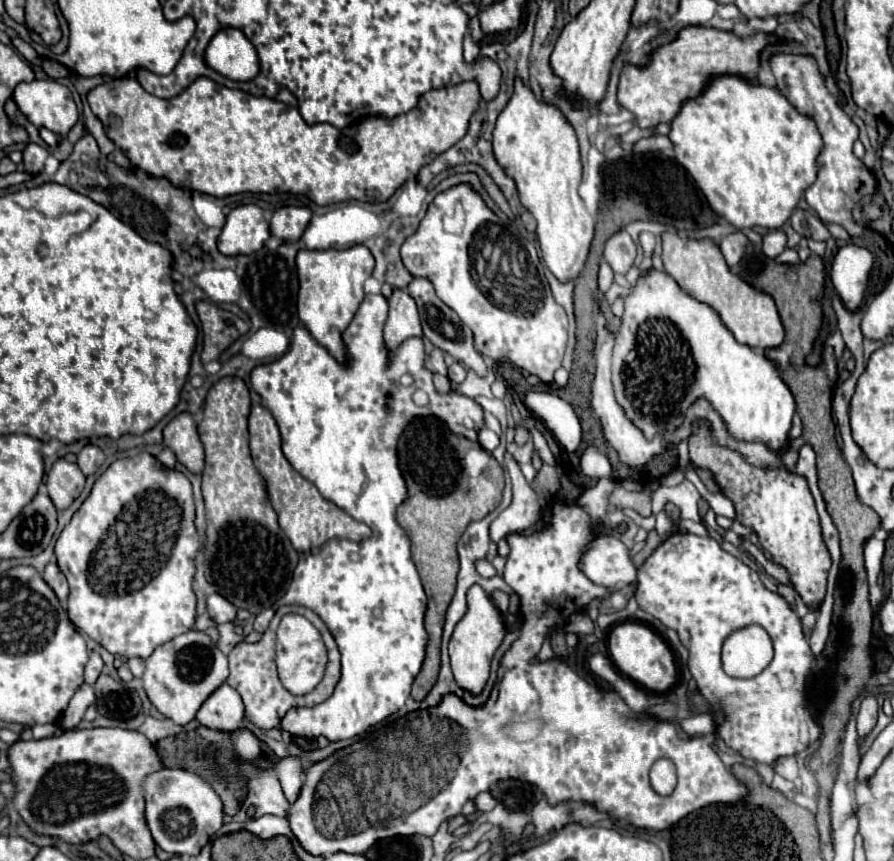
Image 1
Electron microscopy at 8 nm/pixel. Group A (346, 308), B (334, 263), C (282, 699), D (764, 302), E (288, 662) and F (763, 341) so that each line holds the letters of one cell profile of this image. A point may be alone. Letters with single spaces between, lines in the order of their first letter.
A B
C
D F
E

